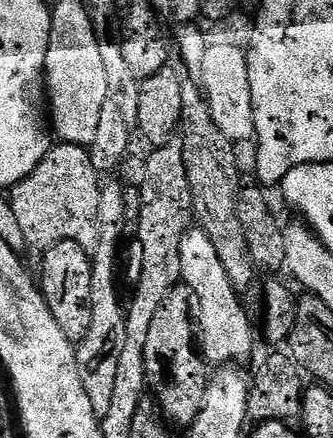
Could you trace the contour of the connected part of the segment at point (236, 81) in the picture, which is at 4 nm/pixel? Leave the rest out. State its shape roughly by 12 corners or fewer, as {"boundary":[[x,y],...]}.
{"boundary":[[208,47],[197,73],[217,130],[255,140],[247,53]]}

